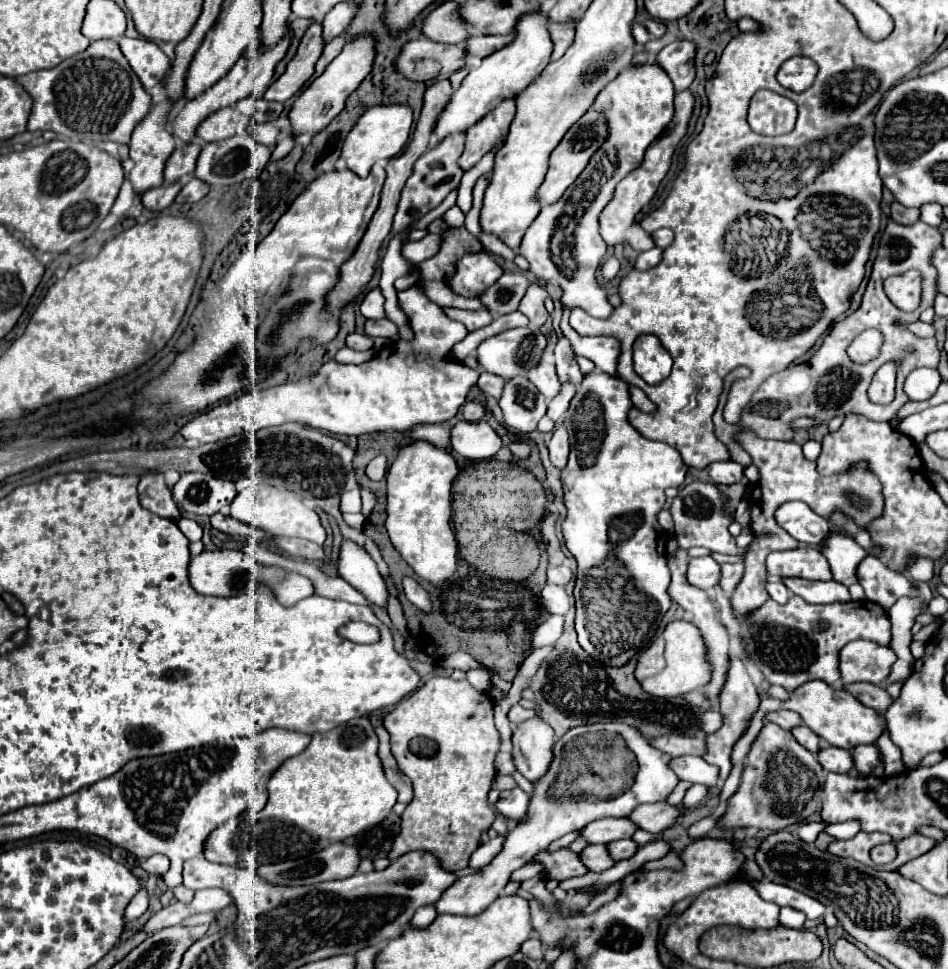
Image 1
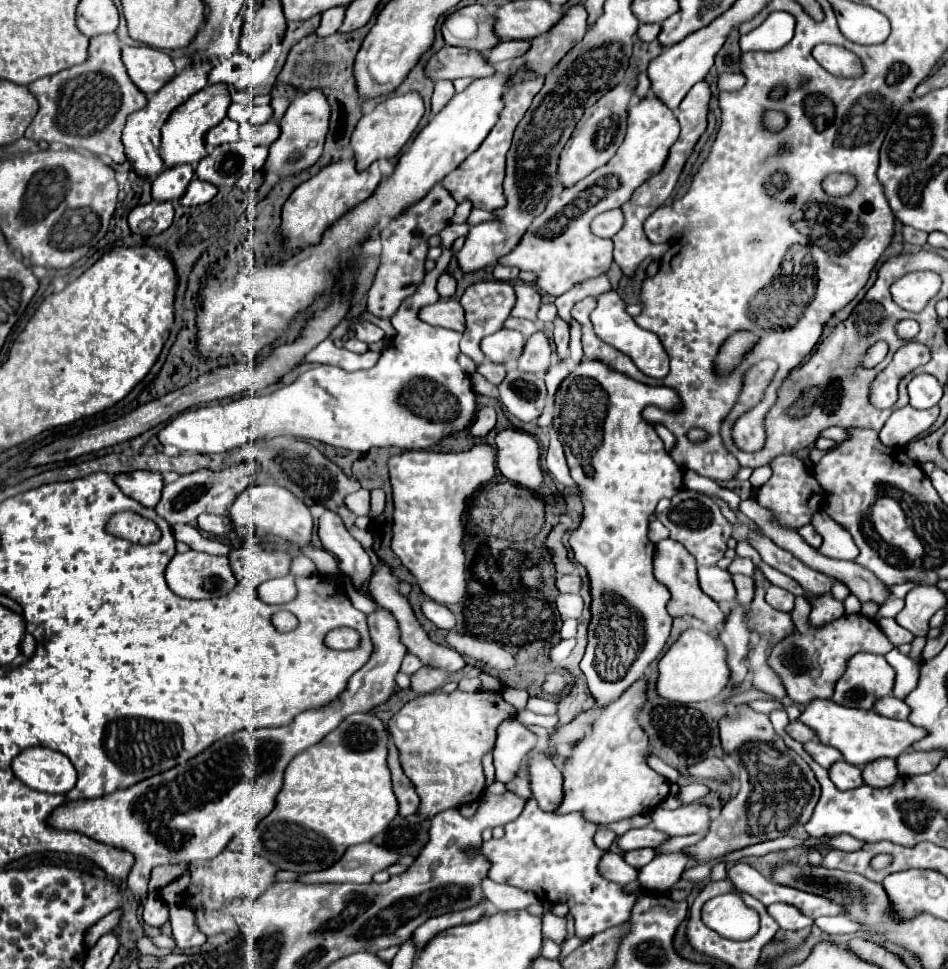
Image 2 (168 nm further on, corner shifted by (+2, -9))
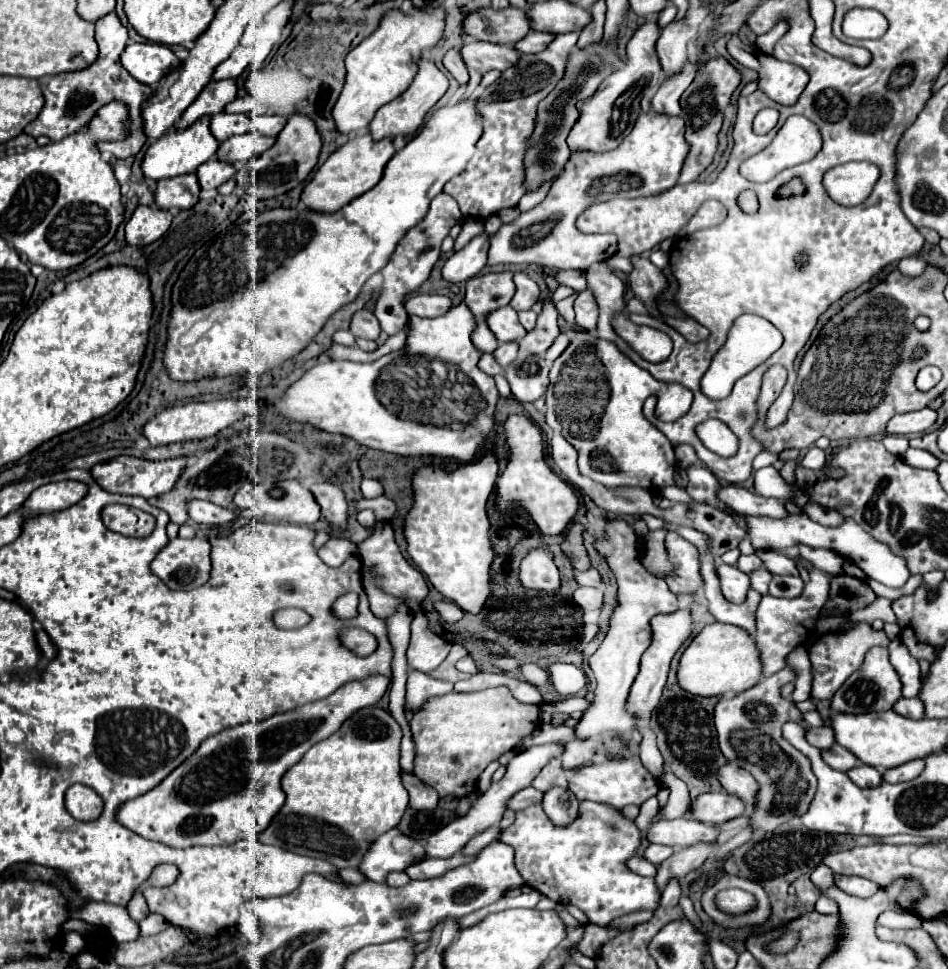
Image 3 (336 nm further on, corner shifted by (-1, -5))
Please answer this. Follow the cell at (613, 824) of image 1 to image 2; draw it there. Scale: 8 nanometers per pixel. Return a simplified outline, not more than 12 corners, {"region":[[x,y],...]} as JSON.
{"region":[[654,827],[632,829],[618,839],[624,851],[660,847],[670,839]]}

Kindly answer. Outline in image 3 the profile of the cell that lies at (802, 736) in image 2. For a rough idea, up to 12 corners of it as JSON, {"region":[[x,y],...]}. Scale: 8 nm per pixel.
{"region":[[829,725],[807,729],[813,747],[827,749],[835,743]]}

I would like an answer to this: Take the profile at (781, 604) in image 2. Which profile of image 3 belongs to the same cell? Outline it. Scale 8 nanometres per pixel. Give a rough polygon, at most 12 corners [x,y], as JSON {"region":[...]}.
{"region":[[773,577],[769,595],[795,599],[803,591],[801,577]]}

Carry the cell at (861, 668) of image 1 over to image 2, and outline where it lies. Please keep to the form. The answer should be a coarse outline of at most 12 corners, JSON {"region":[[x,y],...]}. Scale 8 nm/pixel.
{"region":[[856,653],[832,701],[874,709],[894,687],[880,655]]}

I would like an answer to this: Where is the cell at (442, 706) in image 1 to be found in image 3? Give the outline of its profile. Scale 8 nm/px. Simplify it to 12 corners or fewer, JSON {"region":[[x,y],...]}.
{"region":[[507,687],[433,697],[413,713],[413,773],[439,797],[539,725]]}

